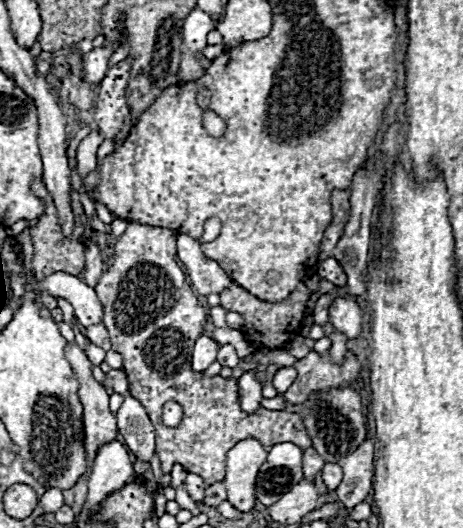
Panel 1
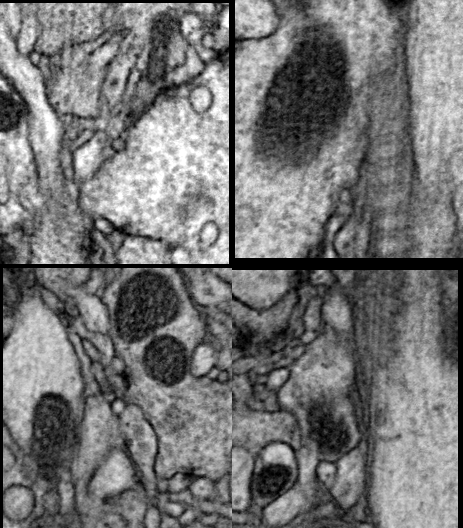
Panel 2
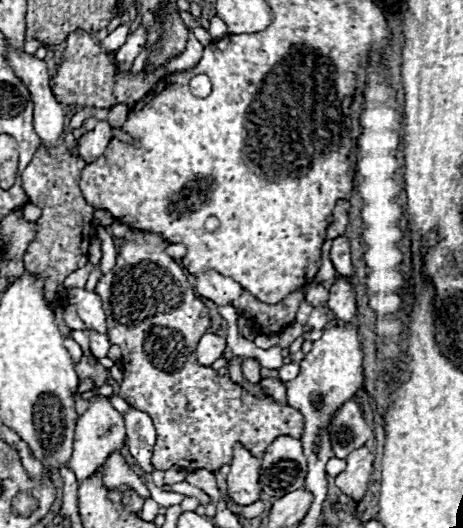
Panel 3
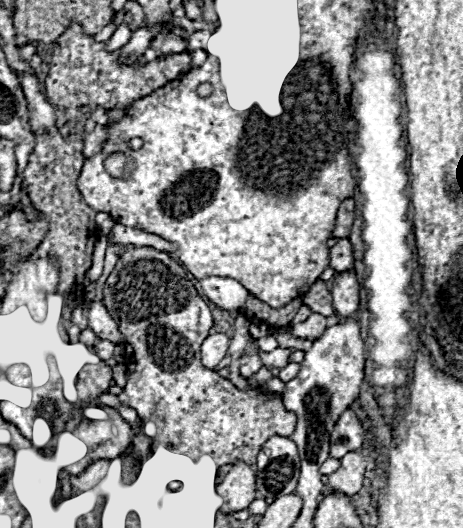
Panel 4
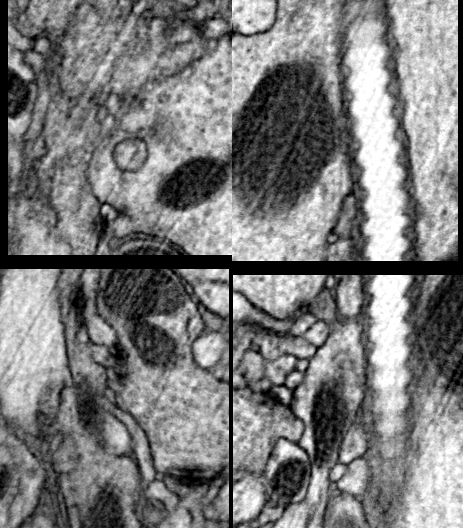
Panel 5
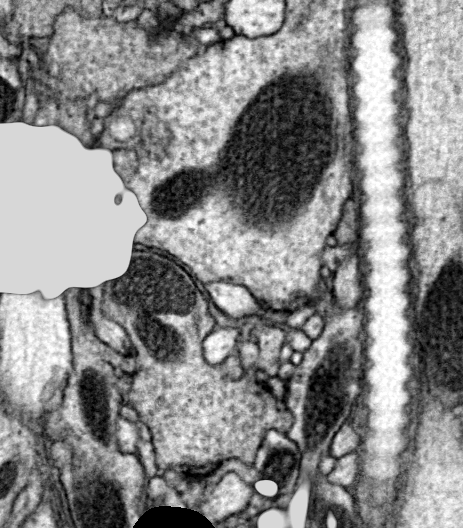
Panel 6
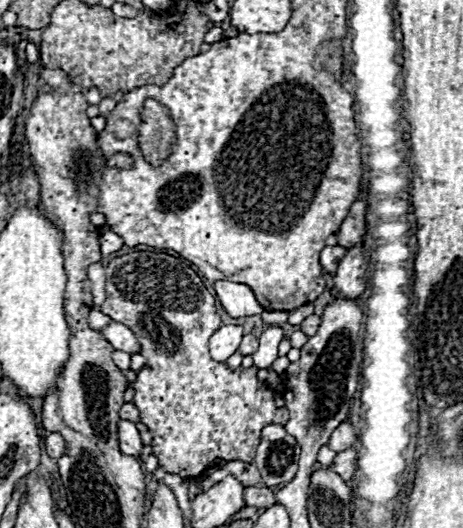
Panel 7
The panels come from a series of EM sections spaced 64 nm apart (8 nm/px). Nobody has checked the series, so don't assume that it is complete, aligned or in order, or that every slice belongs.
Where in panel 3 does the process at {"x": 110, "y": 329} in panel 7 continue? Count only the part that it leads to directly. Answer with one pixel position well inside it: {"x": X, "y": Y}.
{"x": 91, "y": 311}

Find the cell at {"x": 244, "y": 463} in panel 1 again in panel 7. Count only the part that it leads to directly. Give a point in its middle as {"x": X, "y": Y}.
{"x": 225, "y": 500}

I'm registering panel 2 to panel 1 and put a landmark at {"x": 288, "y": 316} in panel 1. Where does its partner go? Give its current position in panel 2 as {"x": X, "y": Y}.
{"x": 278, "y": 319}

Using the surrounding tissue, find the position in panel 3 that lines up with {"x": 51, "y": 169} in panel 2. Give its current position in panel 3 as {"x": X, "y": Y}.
{"x": 56, "y": 156}

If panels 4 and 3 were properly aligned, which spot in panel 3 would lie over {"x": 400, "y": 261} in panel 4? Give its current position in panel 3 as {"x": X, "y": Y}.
{"x": 395, "y": 264}

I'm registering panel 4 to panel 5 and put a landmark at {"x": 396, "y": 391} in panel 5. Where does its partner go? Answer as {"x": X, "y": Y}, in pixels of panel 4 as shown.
{"x": 395, "y": 387}

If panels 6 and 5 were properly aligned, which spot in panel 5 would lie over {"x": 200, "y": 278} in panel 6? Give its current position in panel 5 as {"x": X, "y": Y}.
{"x": 190, "y": 280}

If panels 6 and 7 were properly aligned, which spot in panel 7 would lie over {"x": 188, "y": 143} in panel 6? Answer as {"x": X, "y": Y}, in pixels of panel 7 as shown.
{"x": 191, "y": 142}

